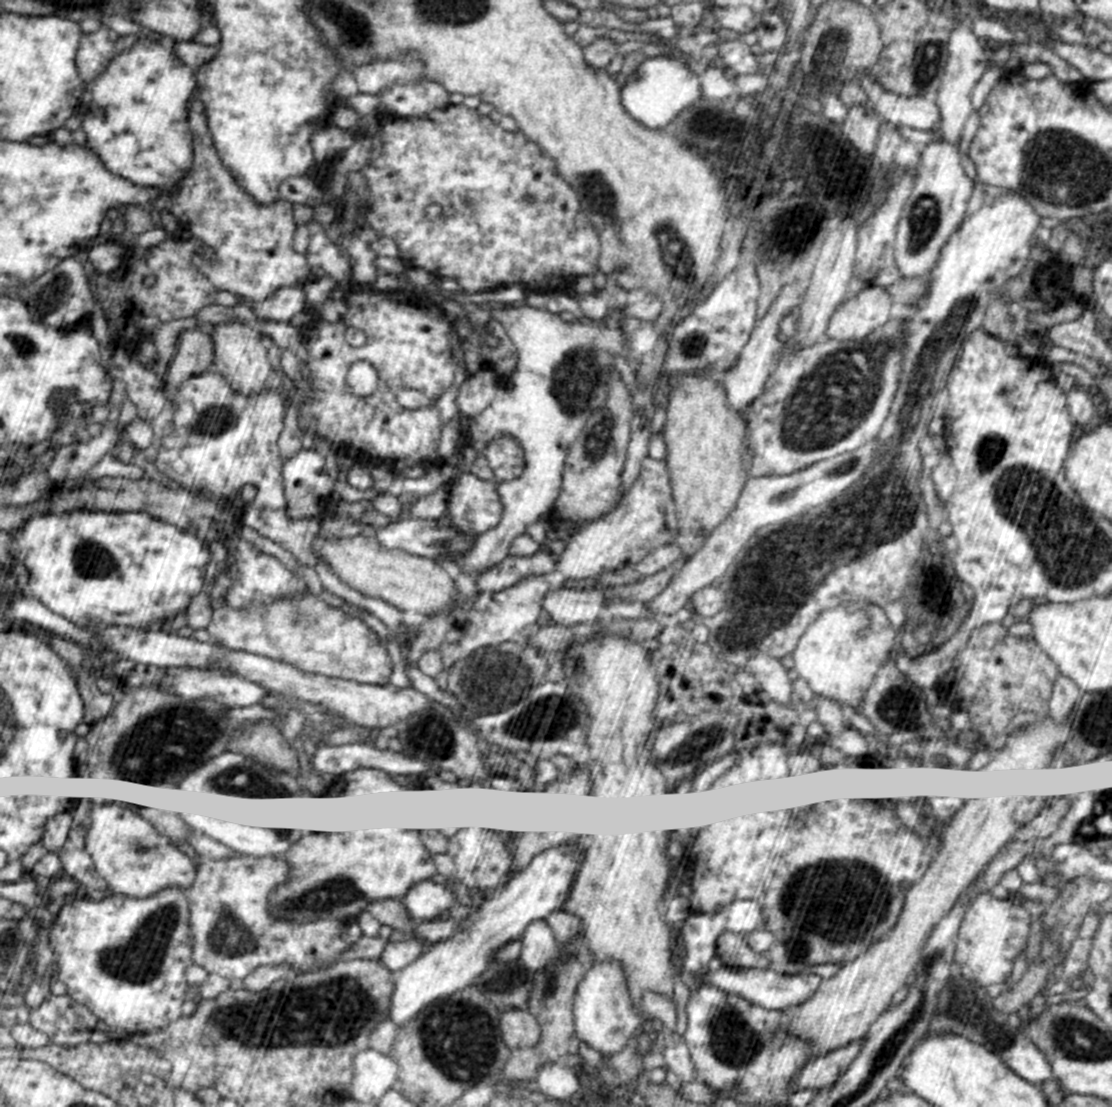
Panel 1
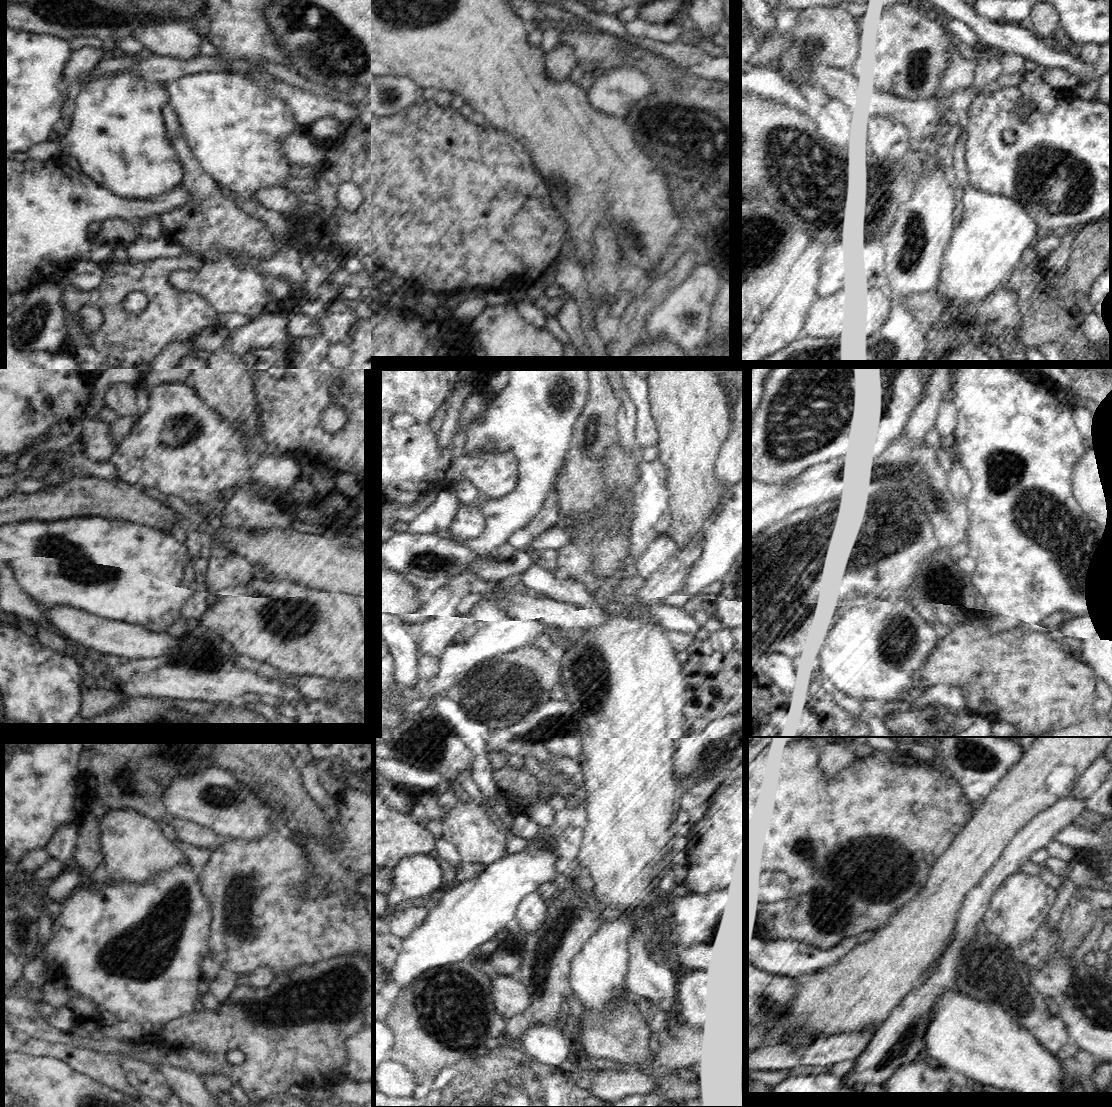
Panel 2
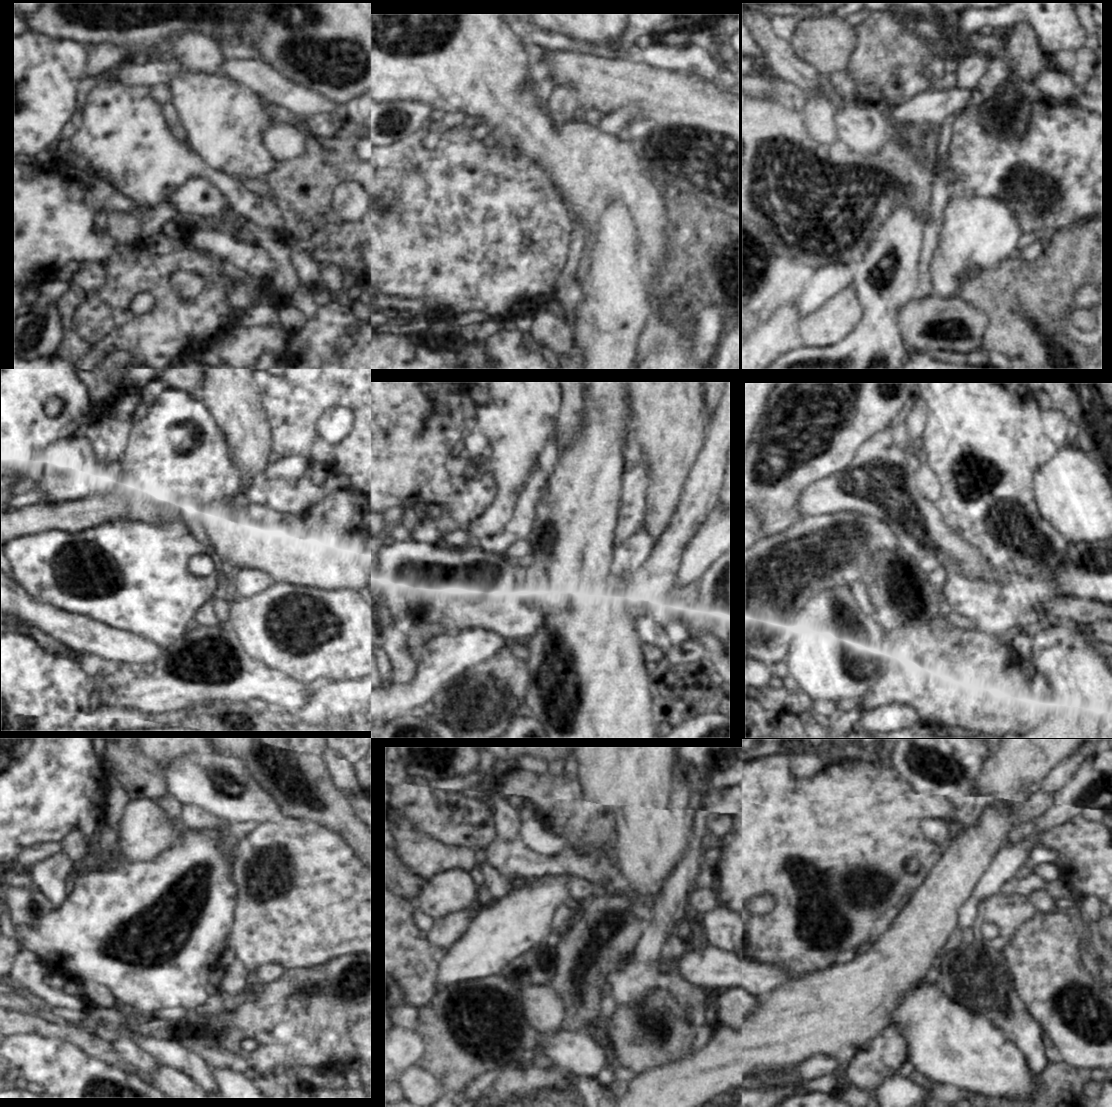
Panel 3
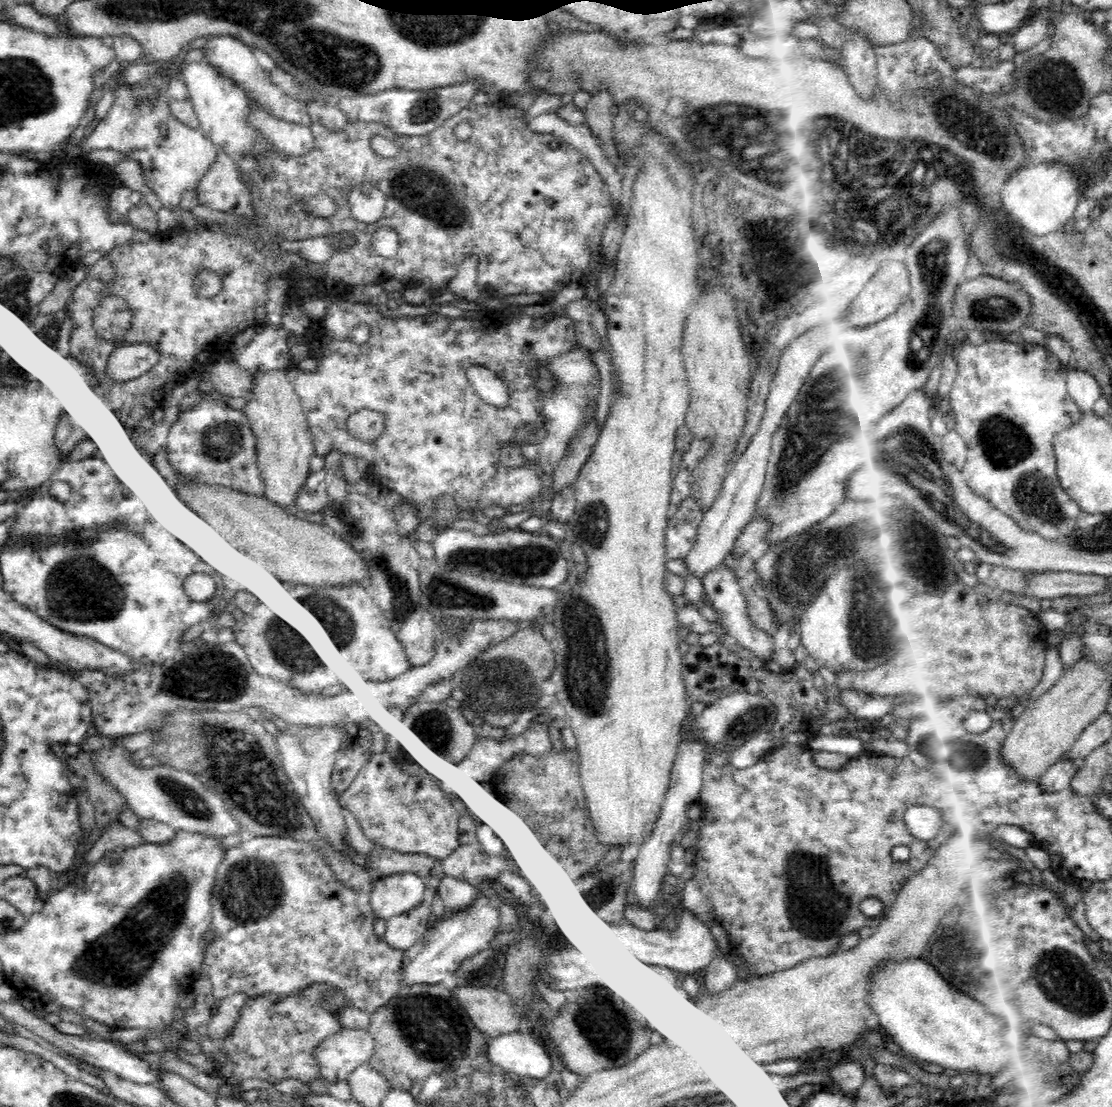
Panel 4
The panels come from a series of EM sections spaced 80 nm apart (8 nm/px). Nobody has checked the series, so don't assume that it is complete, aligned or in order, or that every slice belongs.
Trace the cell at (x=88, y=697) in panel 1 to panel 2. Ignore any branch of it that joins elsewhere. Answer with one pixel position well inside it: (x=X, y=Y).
(x=95, y=700)

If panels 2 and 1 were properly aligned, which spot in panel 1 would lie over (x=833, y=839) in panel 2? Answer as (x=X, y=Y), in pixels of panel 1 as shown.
(x=803, y=868)

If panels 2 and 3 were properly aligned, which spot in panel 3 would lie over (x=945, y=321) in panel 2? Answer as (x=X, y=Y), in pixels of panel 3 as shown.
(x=917, y=330)

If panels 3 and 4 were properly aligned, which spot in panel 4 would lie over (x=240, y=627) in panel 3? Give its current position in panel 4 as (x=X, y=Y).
(x=241, y=647)

